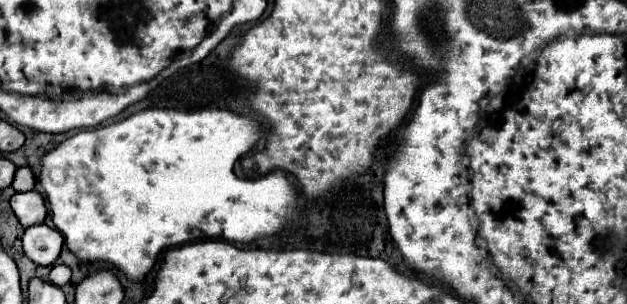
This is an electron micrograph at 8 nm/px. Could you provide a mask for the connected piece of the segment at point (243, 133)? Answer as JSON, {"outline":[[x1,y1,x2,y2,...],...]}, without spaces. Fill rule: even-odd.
{"outline":[[144,109,140,113,130,115,124,121,94,129,94,131,80,131,74,137,62,141,52,151,44,153,40,159,40,165,42,165,40,167,40,185,48,197,52,221,54,221,56,229,62,233,62,237,66,239,66,247,70,249,70,253,74,253,80,261,108,263,108,265,116,267,118,271,122,271,134,283,142,283,146,279,146,275,152,271,152,267,156,265,158,257,172,247,180,247,184,243,192,243,192,241,200,241,200,239,226,239,226,241,238,241,238,243,252,243,256,239,280,233,288,225,302,221,302,207,298,201,298,193,296,193,292,181,288,179,288,173,274,169,266,177,258,177,258,179,238,179,234,175,234,163,242,155,252,151,263,140,264,131,262,130,263,125,253,117,234,113,230,109,196,109,196,111]]}

